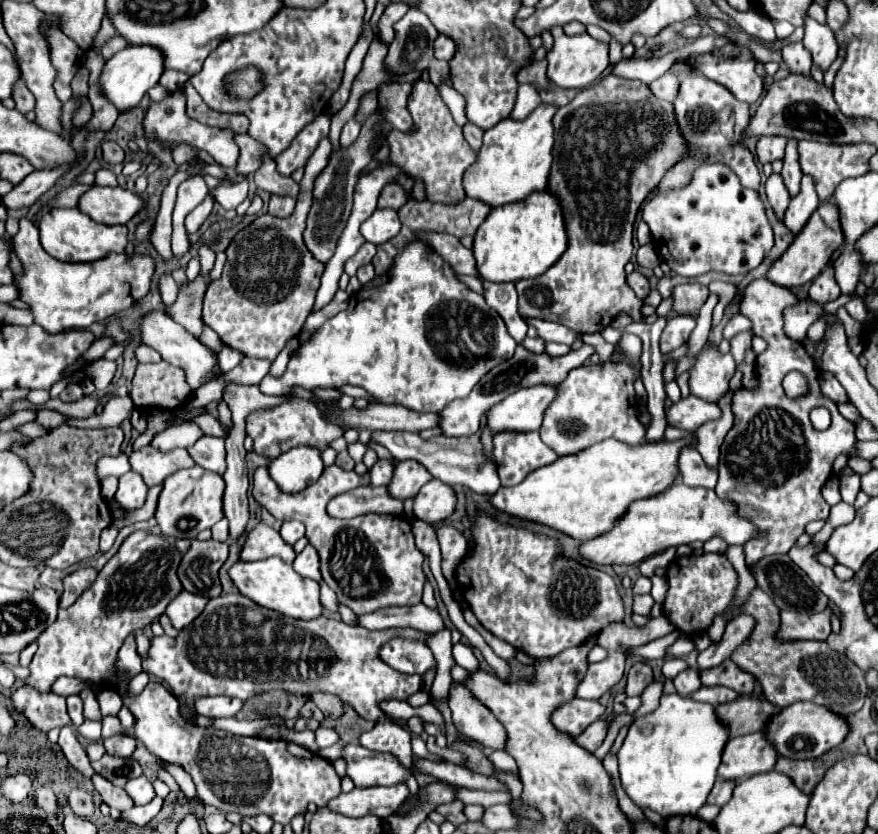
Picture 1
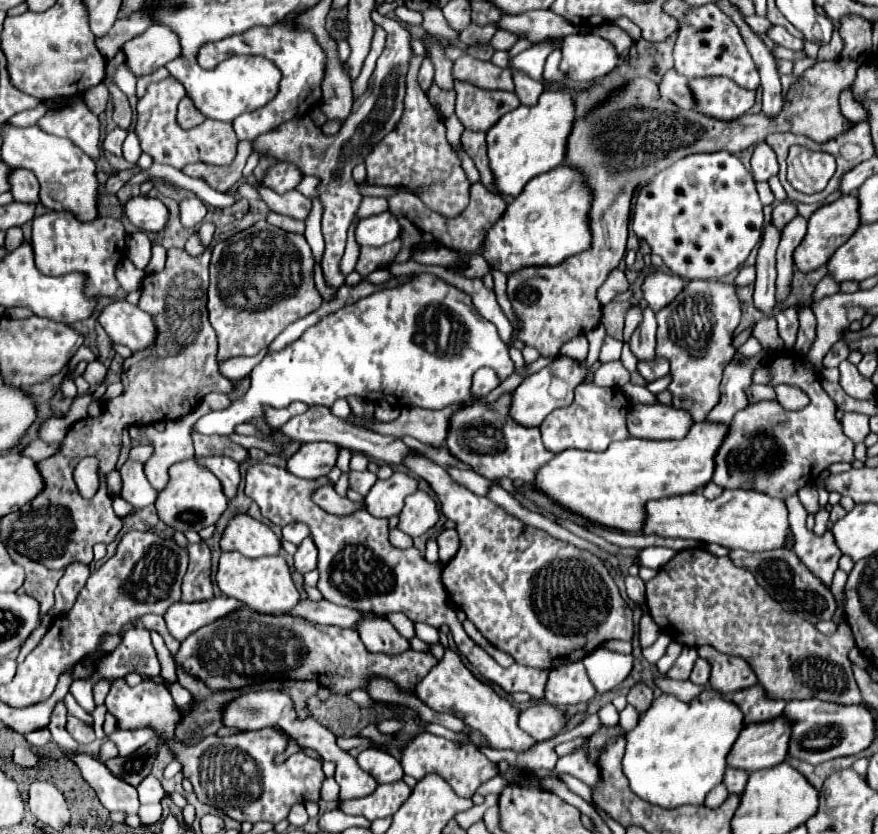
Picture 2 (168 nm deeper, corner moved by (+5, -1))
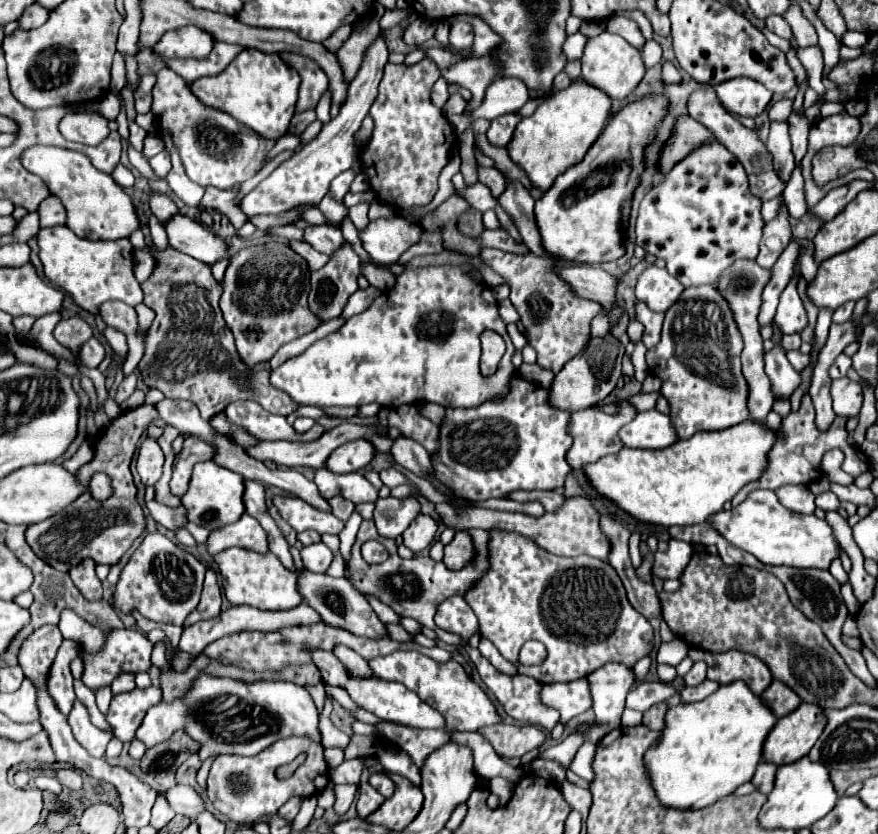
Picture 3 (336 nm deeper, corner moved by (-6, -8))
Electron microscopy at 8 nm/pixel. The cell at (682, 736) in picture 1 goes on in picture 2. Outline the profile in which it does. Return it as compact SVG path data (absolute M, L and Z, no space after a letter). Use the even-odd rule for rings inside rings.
M704 690L698 700L680 702L674 696L660 694L652 706L640 716L636 728L626 734L626 752L622 758L624 776L630 782L630 790L656 806L676 808L682 804L704 804L706 794L722 782L726 770L726 754L732 748L738 732L742 730L742 712L730 700L724 700L720 692Z

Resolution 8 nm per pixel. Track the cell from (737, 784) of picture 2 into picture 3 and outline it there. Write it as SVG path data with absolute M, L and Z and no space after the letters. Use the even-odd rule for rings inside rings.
M761 763L757 767L757 773L753 777L753 783L757 785L757 789L761 793L771 793L773 785L775 785L775 771L777 771L777 765L775 763Z

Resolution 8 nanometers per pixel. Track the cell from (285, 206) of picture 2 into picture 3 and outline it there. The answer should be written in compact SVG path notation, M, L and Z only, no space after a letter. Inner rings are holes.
M315 225L315 227L307 227L305 229L305 241L311 243L319 253L325 255L333 255L335 249L339 249L339 245L343 245L343 235L339 229L329 227L329 225Z

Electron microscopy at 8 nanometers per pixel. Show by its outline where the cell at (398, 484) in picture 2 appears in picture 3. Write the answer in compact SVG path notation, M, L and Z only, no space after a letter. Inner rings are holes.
M417 497L411 499L377 499L375 501L375 511L373 511L373 521L377 525L377 531L387 537L387 539L397 539L409 523L419 515L421 505Z

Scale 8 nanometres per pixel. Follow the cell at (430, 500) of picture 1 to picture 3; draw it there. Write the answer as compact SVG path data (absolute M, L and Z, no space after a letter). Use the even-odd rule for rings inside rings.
M417 515L417 519L403 531L403 545L413 553L421 553L431 545L437 531L437 521L429 515Z

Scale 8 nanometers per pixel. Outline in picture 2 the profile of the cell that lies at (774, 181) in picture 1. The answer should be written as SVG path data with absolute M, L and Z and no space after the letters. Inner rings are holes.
M774 222L764 228L762 242L756 256L756 292L754 304L770 312L776 304L776 248L780 242L780 232L776 232Z

